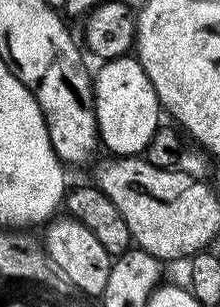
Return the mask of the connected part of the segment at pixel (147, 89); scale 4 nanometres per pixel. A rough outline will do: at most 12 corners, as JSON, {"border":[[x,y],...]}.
{"border":[[135,57],[94,75],[96,129],[116,157],[147,152],[160,99]]}

